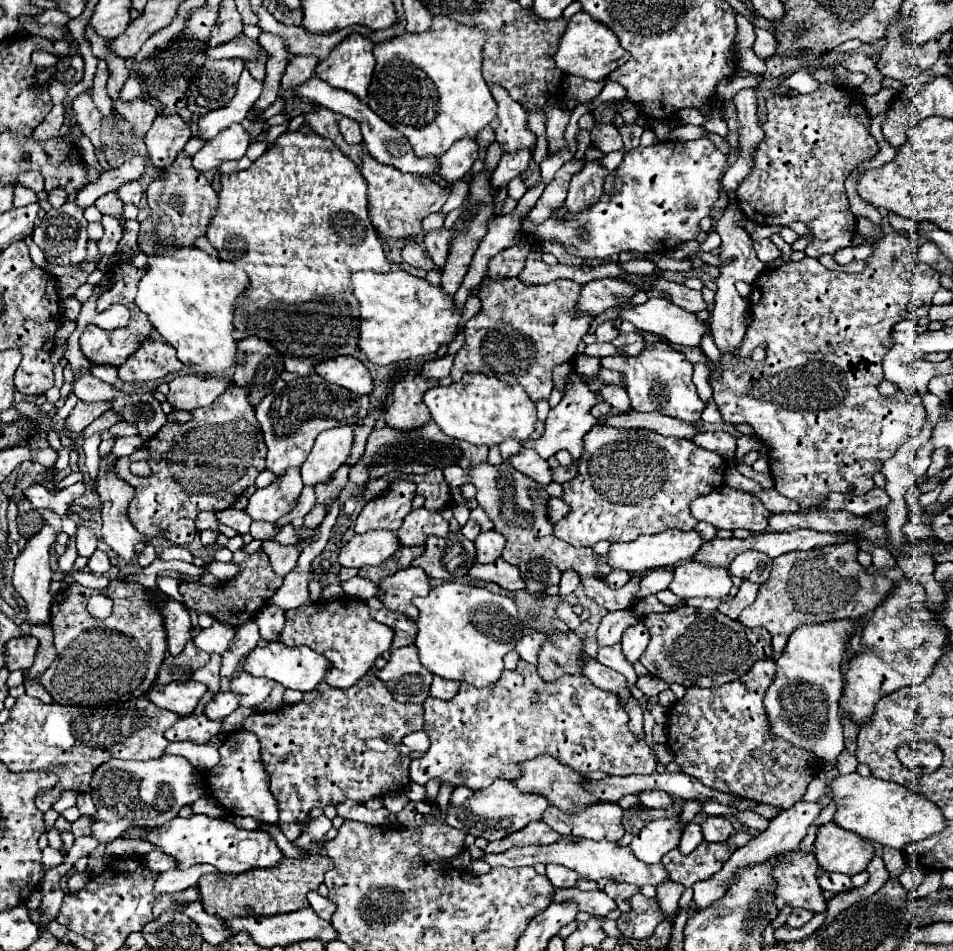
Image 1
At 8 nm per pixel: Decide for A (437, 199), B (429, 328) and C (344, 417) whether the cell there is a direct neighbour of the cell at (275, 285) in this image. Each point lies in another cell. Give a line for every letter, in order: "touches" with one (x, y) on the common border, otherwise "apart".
A: touches (367, 206)
B: touches (358, 301)
C: touches (307, 374)

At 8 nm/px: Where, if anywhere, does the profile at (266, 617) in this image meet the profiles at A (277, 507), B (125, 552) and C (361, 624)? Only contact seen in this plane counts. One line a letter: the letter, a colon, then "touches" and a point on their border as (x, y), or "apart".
A: apart
B: apart
C: touches (283, 625)

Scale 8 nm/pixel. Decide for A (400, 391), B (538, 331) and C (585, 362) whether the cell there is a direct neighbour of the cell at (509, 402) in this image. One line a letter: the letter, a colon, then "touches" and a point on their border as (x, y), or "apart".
A: touches (425, 403)
B: touches (500, 380)
C: apart

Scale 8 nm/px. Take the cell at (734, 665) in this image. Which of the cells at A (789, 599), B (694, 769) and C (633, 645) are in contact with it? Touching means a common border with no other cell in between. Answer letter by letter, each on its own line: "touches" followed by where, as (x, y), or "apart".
A: touches (754, 627)
B: touches (733, 680)
C: touches (648, 641)

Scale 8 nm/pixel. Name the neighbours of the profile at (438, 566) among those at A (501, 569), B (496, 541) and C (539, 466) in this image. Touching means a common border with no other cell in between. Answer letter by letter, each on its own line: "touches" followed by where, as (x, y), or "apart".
A: touches (470, 567)
B: touches (475, 550)
C: apart

